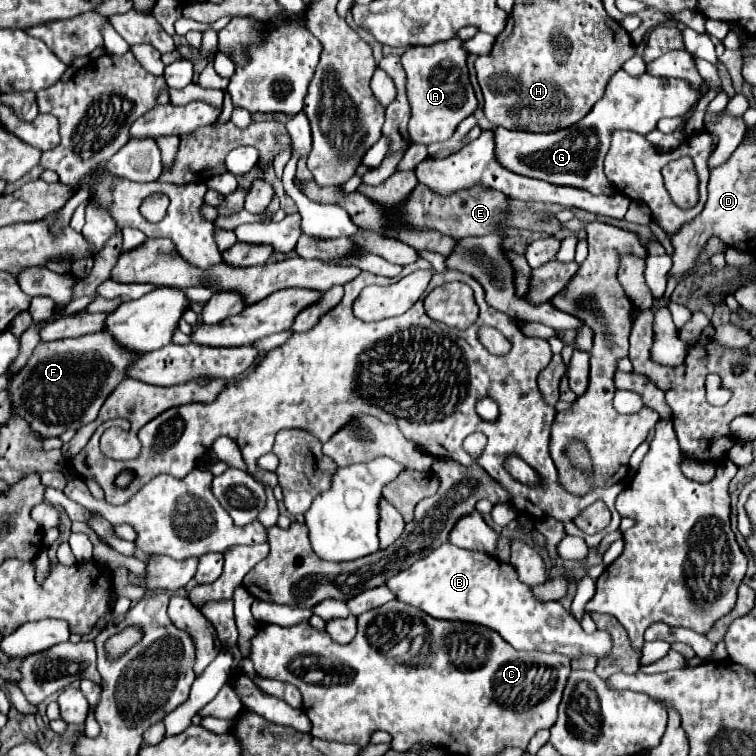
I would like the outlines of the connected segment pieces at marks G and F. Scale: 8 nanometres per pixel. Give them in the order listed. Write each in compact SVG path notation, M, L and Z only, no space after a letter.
M618 70L608 86L602 100L594 104L590 114L582 118L582 122L556 132L516 132L506 128L494 128L494 142L496 142L496 158L498 162L522 176L546 180L558 186L574 186L588 190L590 194L614 194L616 190L604 176L604 156L610 148L610 138L614 130L632 130L638 134L648 134L656 128L660 118L676 118L688 112L706 90L692 90L688 82L674 80L674 78L656 78L648 72L634 78L624 70Z
M106 332L86 334L80 338L64 338L56 342L40 342L34 348L34 354L28 364L12 376L8 384L10 402L16 406L18 414L30 424L30 428L42 434L42 438L60 436L68 428L78 430L80 426L96 420L104 400L126 378L126 368L132 366L140 356L142 354L126 354L126 350L122 350L122 346L118 346L118 342L114 342L114 338L110 338L110 334Z

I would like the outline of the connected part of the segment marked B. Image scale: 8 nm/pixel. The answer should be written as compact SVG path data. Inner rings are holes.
M450 542L442 544L440 548L432 550L428 556L416 560L410 568L398 572L388 580L388 588L398 596L398 600L412 604L414 608L440 618L440 620L460 620L460 622L472 622L486 626L494 632L498 632L510 646L516 650L540 650L540 652L556 652L564 654L570 660L580 658L582 654L594 654L596 660L604 658L612 650L612 636L606 630L596 630L592 634L586 634L576 620L576 616L566 610L560 602L540 602L534 600L532 588L520 582L518 572L512 564L500 562L492 558L490 554L462 550Z

